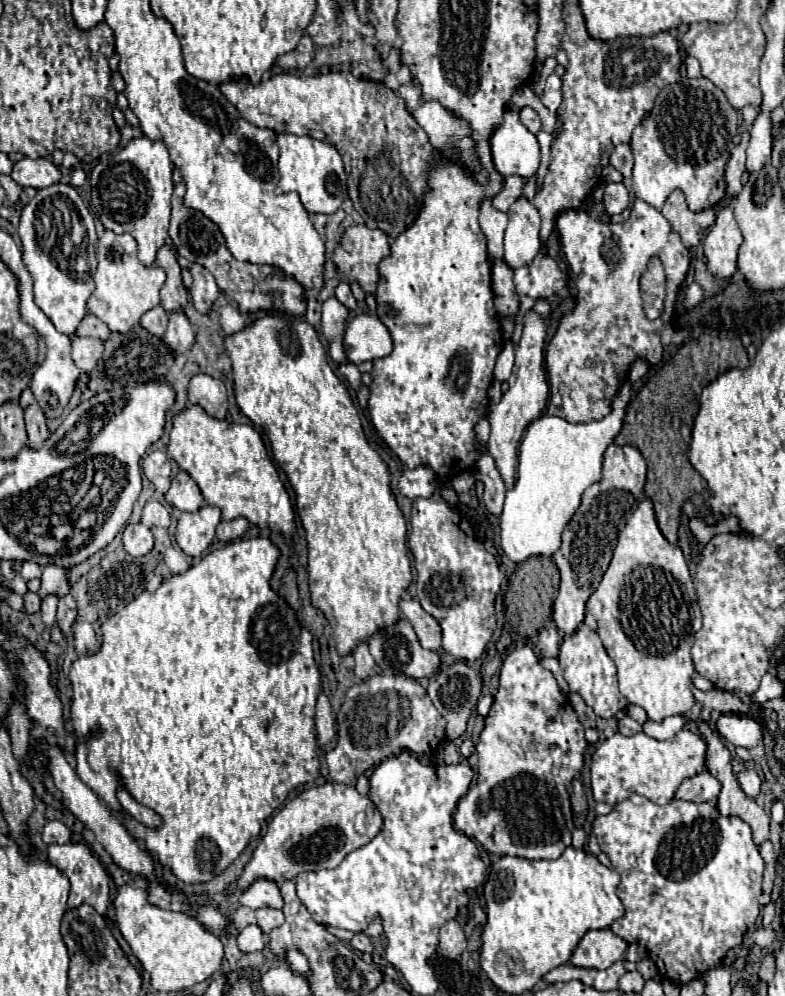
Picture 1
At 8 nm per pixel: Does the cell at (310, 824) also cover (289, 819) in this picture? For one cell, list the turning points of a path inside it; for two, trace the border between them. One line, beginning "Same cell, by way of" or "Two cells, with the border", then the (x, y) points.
Same cell, by way of (308, 825)

